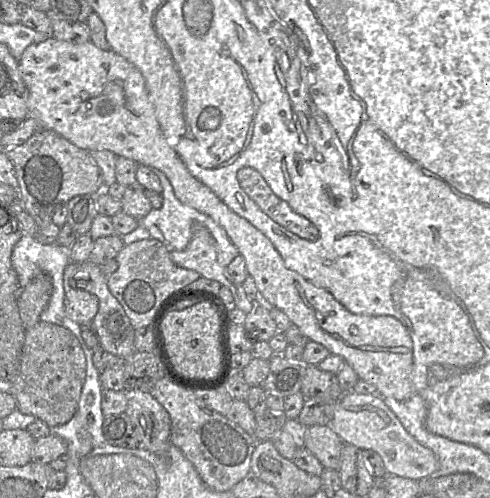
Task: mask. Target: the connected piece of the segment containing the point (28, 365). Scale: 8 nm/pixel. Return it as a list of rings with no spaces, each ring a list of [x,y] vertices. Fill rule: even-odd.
[[[39,321],[33,327],[25,329],[20,369],[17,378],[12,383],[10,394],[17,402],[17,411],[32,415],[53,428],[67,423],[75,415],[85,377],[86,358],[75,335],[65,327]]]

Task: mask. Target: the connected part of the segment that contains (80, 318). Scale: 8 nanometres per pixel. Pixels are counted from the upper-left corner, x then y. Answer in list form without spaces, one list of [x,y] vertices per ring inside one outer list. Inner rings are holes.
[[[70,262],[64,270],[64,308],[68,318],[82,325],[92,322],[98,311],[98,299],[87,291],[75,288],[73,276],[77,264],[79,263]]]

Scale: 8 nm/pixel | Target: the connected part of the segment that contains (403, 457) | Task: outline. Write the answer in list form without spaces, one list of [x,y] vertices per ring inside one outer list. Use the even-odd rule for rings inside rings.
[[[346,392],[337,401],[330,427],[345,444],[377,452],[385,465],[387,475],[421,480],[434,475],[439,462],[432,450],[420,444],[404,428],[395,413],[378,394],[359,394]]]

